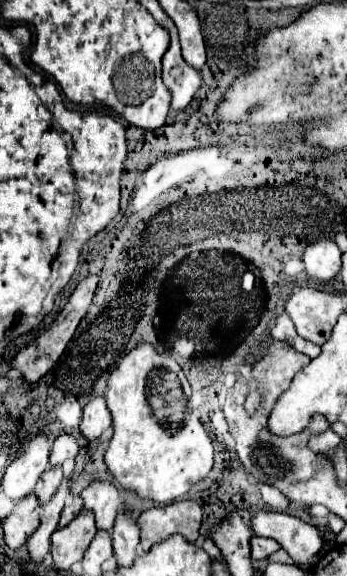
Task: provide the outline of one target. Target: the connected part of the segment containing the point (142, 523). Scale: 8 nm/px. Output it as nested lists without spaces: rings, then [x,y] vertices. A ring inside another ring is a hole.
[[[178,500],[172,504],[156,506],[146,510],[136,518],[140,528],[140,546],[144,552],[172,534],[182,534],[189,542],[195,543],[199,537],[200,522],[202,522],[202,506],[194,500]],[[150,522],[154,530],[150,532]]]

